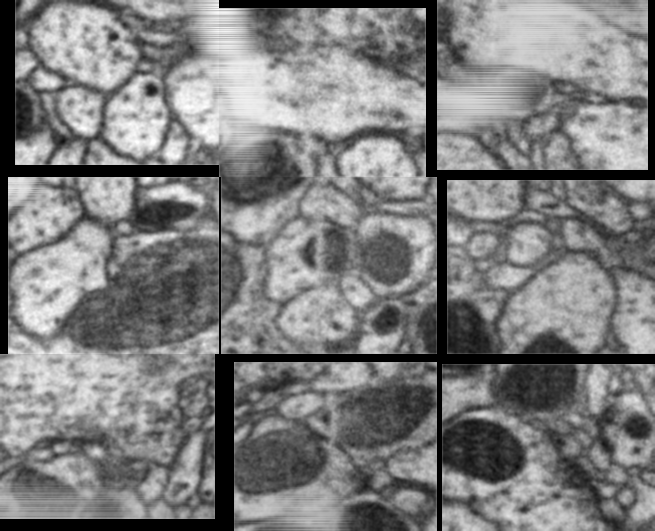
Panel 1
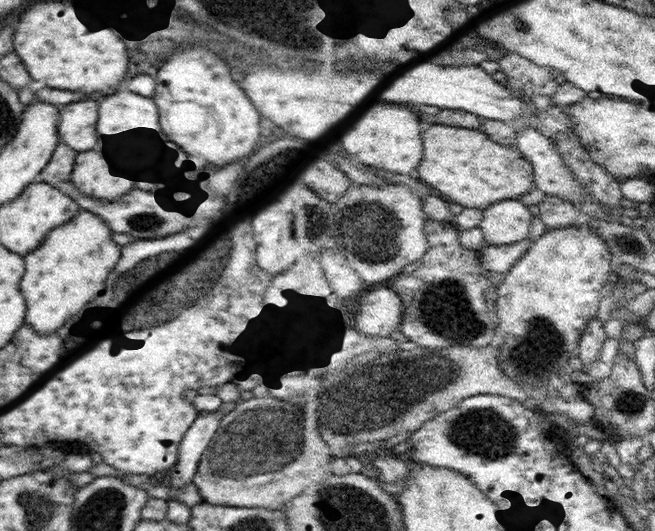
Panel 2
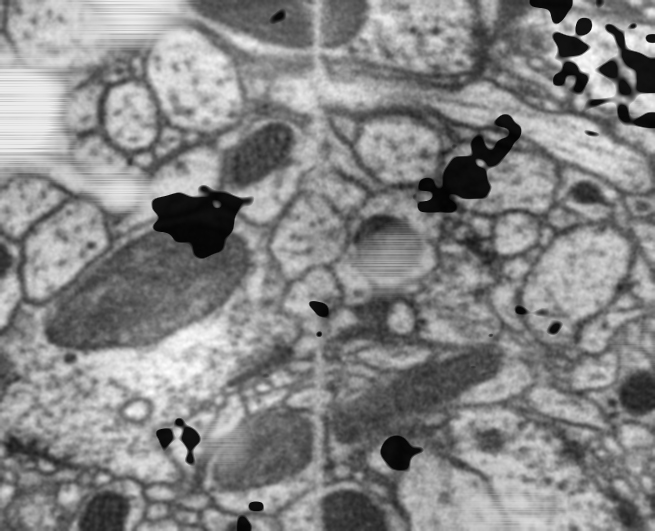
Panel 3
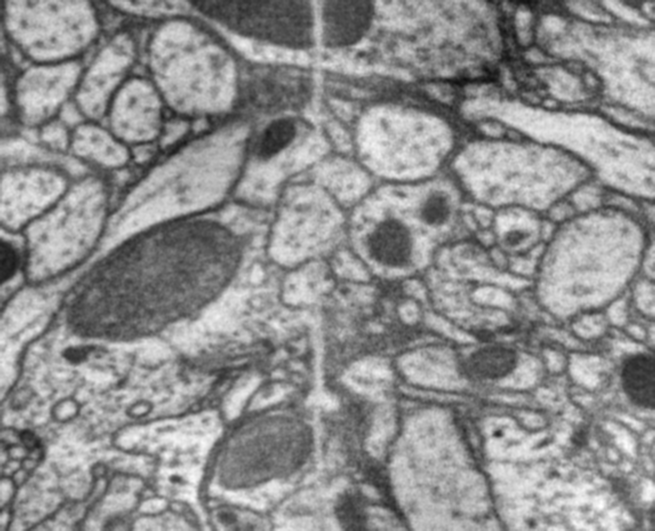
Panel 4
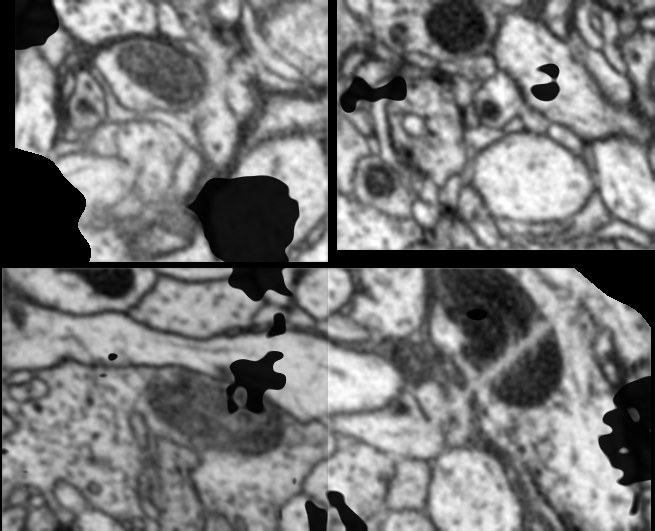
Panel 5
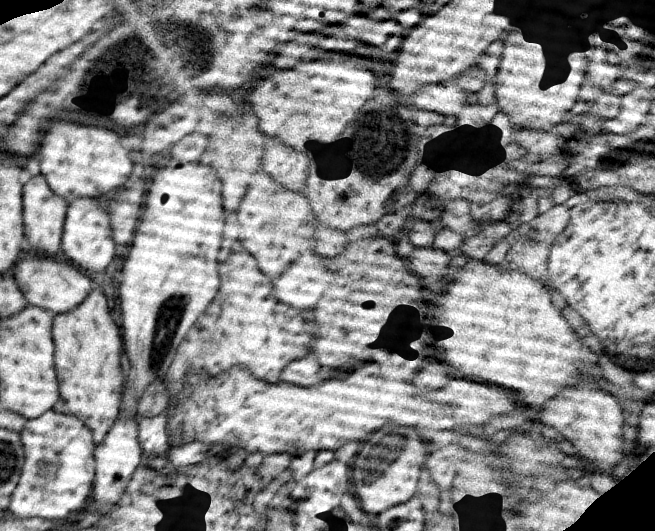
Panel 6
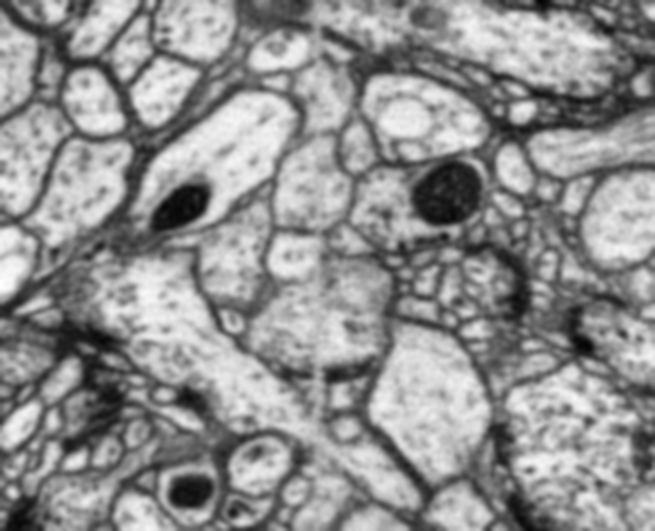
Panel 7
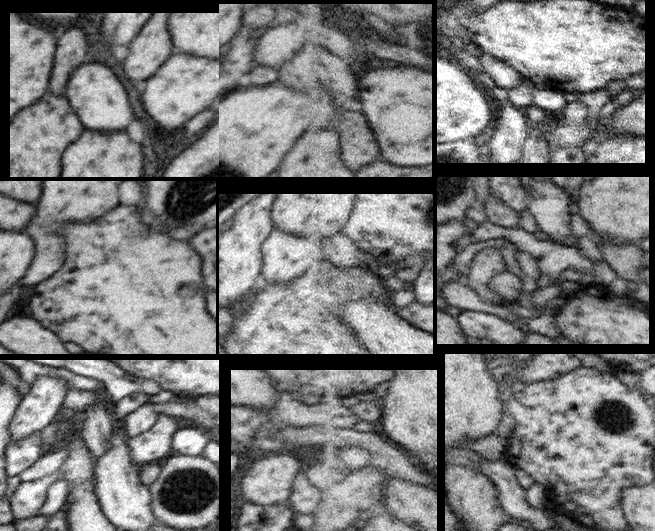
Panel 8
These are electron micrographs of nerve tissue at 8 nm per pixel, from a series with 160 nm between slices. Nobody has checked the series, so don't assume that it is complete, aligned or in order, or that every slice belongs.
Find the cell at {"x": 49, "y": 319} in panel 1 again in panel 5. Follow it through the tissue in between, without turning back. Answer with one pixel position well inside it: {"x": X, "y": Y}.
{"x": 199, "y": 311}

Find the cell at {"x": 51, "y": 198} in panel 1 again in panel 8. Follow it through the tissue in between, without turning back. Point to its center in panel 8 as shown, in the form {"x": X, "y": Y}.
{"x": 28, "y": 167}

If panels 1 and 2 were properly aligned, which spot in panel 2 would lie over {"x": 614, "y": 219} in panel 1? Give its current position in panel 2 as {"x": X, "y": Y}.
{"x": 596, "y": 206}

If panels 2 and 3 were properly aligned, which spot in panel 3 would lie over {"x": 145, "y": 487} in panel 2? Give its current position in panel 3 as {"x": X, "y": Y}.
{"x": 151, "y": 494}

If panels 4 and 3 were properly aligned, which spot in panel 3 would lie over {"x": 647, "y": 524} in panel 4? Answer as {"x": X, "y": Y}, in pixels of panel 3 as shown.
{"x": 647, "y": 524}

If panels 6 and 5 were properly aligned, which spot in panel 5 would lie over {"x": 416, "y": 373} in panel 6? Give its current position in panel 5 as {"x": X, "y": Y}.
{"x": 244, "y": 94}

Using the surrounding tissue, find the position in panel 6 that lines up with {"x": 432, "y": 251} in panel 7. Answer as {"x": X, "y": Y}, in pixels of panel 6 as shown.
{"x": 404, "y": 192}

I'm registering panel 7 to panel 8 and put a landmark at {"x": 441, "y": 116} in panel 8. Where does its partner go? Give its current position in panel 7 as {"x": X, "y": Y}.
{"x": 451, "y": 131}

